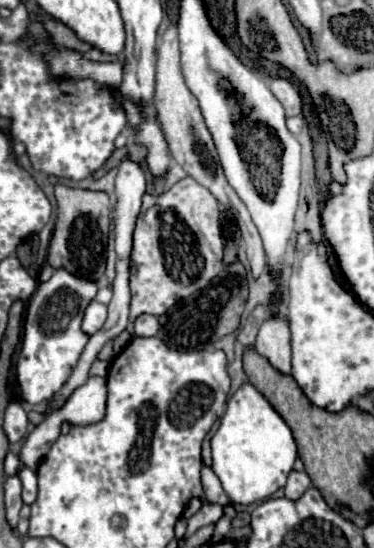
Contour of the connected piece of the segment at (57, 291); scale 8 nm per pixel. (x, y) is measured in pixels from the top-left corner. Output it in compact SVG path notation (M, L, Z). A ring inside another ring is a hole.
M57 268L47 282L39 282L27 304L23 346L17 360L17 382L23 400L31 404L51 400L51 396L67 382L89 340L89 336L81 330L81 322L85 308L97 296L97 292L99 284L95 280L77 278L65 268Z

